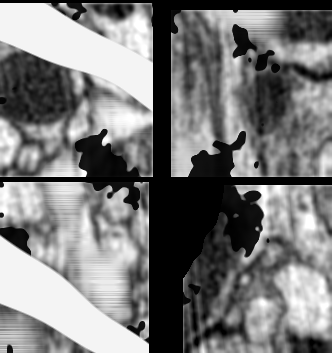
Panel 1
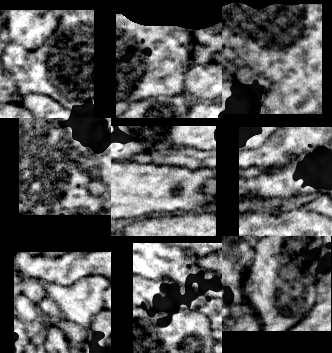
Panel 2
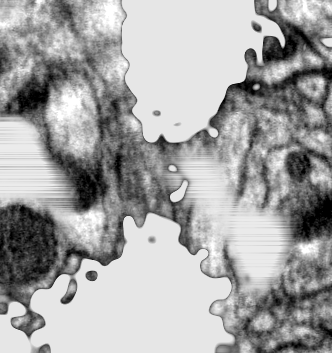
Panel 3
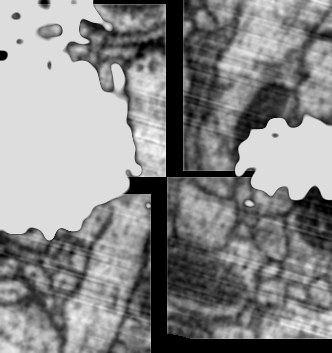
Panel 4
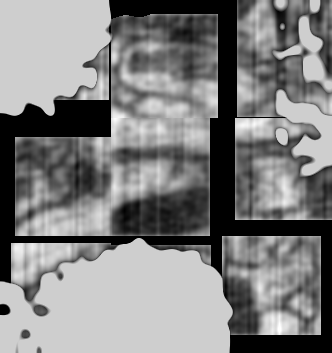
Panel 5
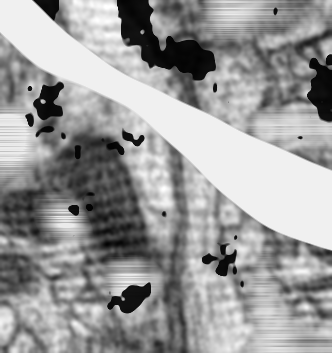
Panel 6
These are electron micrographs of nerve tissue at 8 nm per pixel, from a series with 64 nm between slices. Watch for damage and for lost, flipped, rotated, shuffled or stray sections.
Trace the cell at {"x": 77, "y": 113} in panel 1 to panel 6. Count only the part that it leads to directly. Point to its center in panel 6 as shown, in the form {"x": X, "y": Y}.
{"x": 67, "y": 287}

